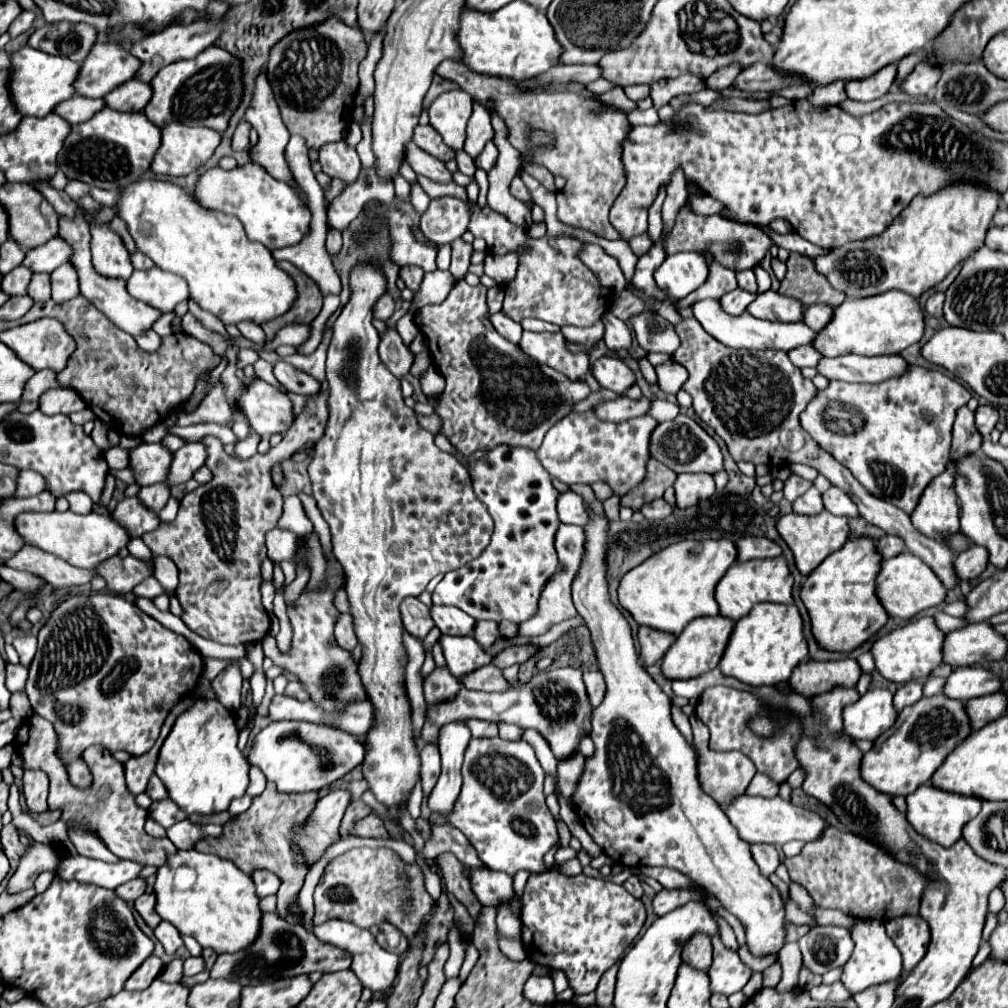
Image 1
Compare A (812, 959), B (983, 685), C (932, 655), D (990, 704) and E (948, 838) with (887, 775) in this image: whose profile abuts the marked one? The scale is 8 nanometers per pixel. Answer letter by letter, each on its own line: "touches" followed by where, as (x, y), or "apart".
A: apart
B: touches (951, 698)
C: apart
D: touches (966, 716)
E: touches (917, 788)

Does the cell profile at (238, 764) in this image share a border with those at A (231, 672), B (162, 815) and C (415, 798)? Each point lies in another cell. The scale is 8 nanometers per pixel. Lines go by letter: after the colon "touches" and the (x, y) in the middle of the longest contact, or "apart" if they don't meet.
A: touches (224, 707)
B: touches (178, 805)
C: apart

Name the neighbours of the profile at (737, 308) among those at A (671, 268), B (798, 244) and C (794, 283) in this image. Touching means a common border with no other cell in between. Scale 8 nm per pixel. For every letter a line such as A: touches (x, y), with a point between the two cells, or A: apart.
A: apart
B: apart
C: apart

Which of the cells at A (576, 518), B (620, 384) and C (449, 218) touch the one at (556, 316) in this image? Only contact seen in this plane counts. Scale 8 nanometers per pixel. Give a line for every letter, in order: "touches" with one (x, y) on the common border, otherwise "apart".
A: apart
B: apart
C: touches (469, 217)

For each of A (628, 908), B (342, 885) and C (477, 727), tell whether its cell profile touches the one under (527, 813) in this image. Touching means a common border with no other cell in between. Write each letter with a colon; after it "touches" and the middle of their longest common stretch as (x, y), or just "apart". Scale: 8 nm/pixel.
A: touches (540, 873)
B: apart
C: touches (485, 737)

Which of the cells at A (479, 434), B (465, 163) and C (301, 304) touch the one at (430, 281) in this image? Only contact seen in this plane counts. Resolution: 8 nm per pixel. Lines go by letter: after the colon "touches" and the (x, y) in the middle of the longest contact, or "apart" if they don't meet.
A: touches (439, 302)
B: apart
C: apart

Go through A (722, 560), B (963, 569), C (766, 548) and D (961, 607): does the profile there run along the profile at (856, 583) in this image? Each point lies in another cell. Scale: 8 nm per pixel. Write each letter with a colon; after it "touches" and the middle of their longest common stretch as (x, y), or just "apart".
A: apart
B: apart
C: apart
D: apart

